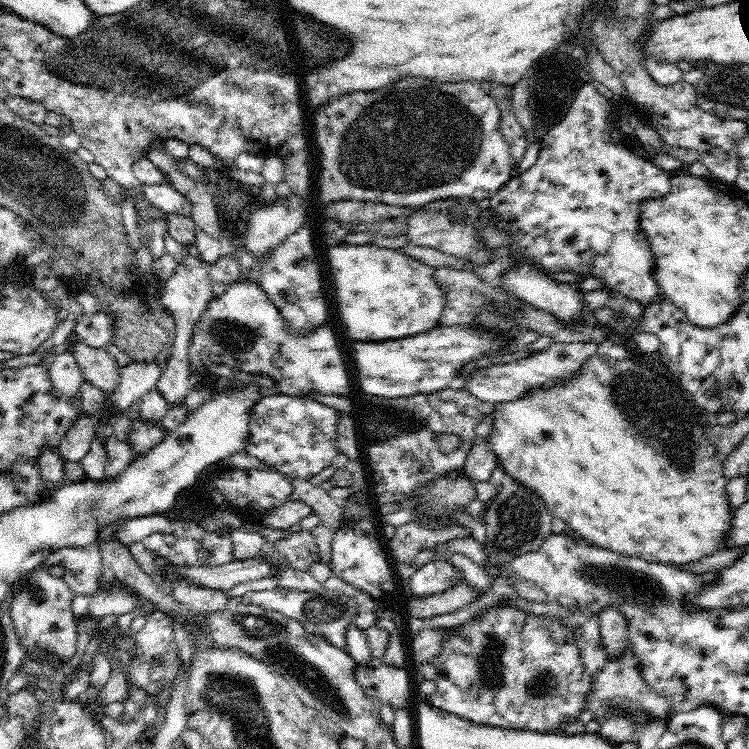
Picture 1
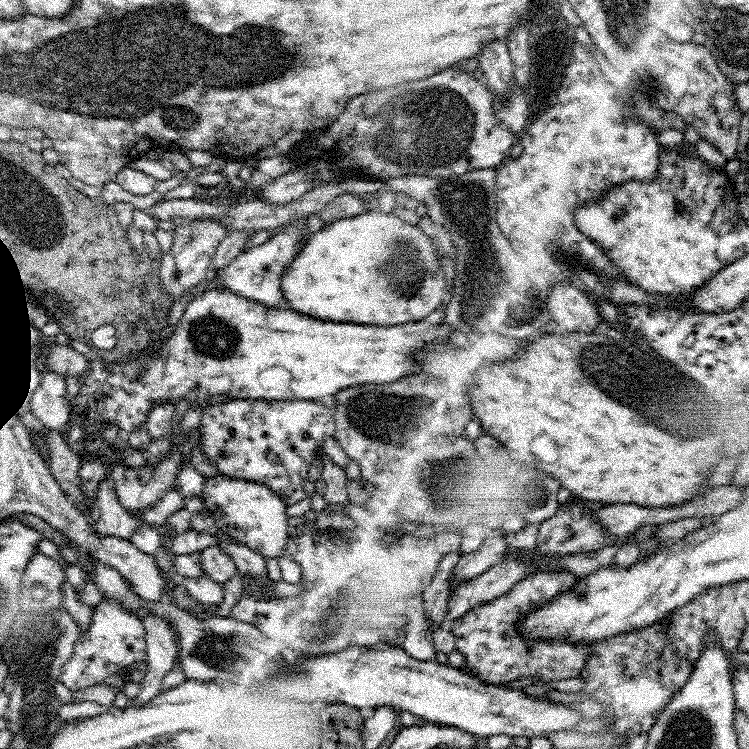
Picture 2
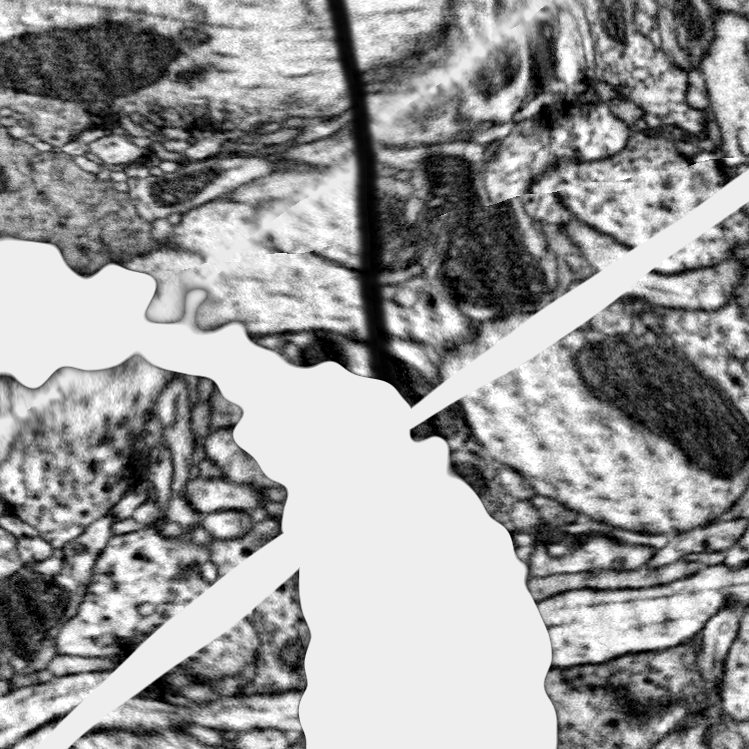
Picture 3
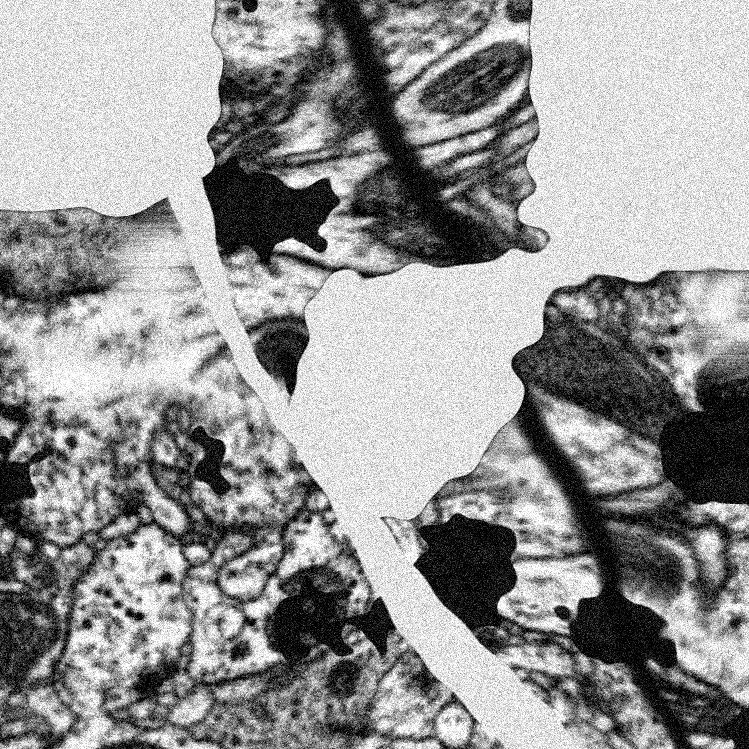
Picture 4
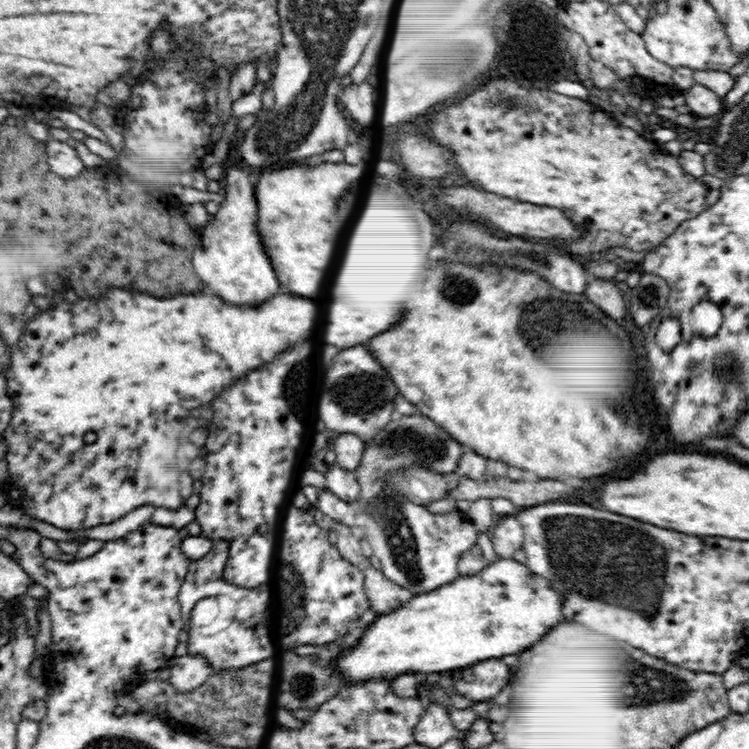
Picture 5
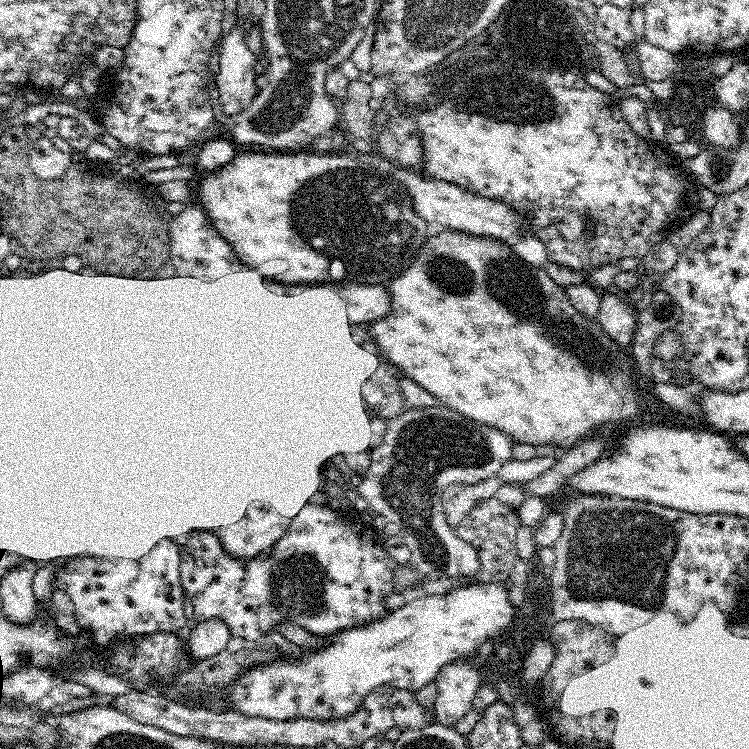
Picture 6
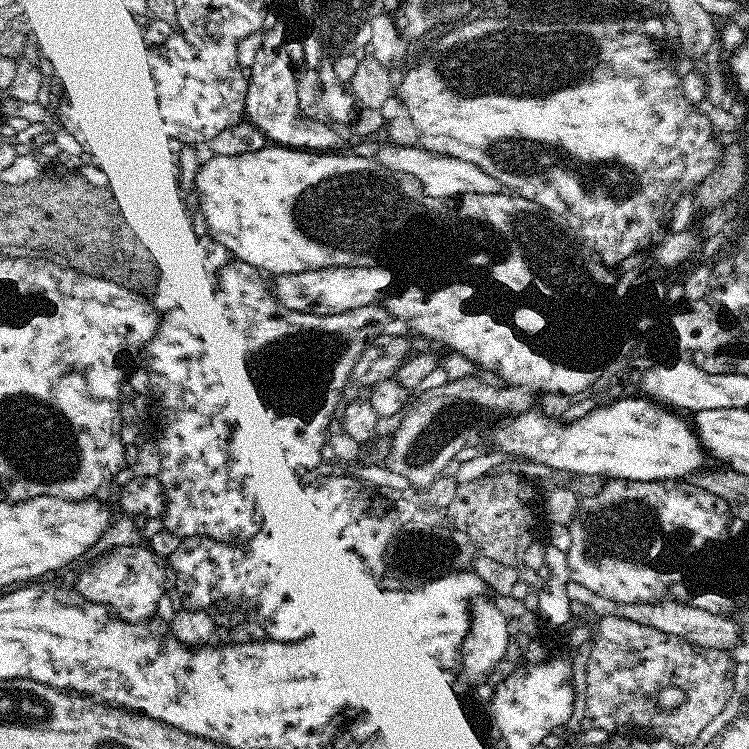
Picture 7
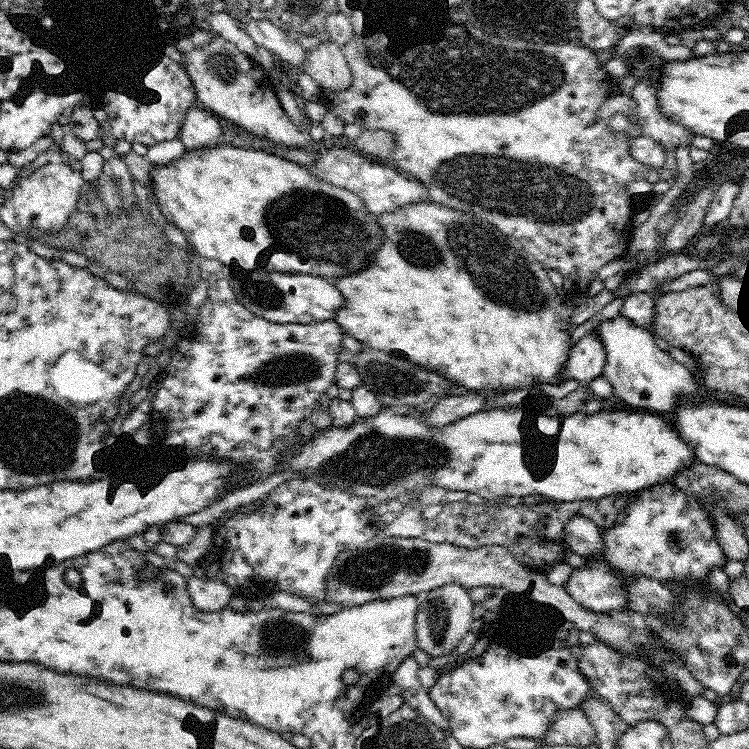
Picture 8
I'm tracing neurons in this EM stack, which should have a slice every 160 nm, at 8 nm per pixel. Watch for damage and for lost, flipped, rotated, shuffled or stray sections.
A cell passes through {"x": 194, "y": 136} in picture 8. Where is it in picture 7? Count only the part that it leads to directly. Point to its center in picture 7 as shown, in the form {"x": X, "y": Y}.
{"x": 245, "y": 137}

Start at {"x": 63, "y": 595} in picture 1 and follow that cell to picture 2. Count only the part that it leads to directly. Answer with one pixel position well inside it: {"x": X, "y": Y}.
{"x": 46, "y": 571}

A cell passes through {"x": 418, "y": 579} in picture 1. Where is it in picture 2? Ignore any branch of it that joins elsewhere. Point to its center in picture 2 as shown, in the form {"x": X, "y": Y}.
{"x": 437, "y": 594}

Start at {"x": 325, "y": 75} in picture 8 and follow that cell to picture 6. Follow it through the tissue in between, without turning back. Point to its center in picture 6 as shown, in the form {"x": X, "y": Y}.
{"x": 361, "y": 118}

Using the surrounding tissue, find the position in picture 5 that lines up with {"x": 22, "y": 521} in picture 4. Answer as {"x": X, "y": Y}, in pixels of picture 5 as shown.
{"x": 30, "y": 523}

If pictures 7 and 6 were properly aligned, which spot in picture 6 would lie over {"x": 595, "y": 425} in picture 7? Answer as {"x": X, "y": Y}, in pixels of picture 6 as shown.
{"x": 592, "y": 443}

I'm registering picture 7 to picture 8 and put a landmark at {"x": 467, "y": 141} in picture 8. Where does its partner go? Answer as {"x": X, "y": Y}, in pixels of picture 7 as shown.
{"x": 488, "y": 115}

